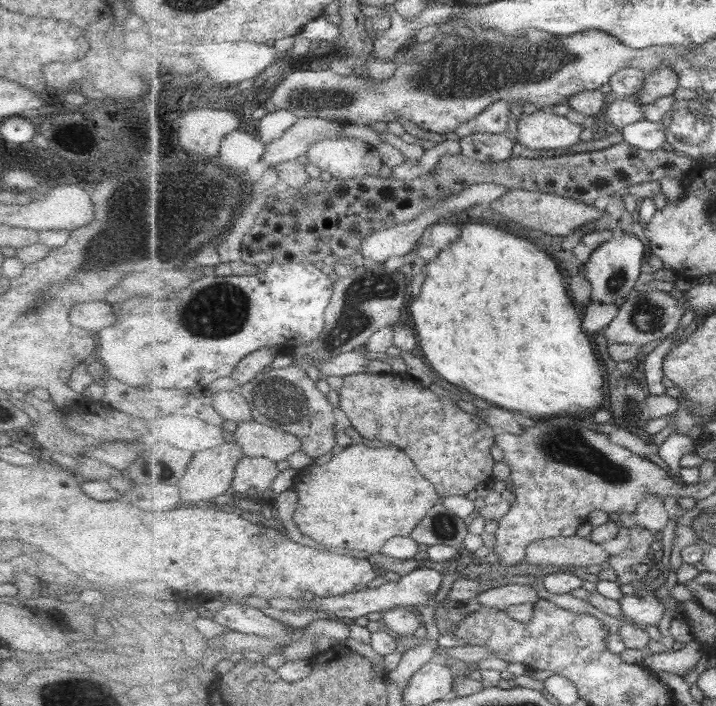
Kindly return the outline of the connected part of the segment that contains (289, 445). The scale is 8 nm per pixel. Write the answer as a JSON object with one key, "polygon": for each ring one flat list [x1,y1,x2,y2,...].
{"polygon":[[257,420,238,424,234,438,243,447,246,456,265,457,283,462,302,449,302,440,283,430,267,426]]}

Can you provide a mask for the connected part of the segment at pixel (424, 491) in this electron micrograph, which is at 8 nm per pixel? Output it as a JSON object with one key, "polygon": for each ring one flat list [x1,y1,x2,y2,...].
{"polygon":[[362,443,336,450,331,460,323,466,315,464,301,470,294,478,292,489,299,496,293,520,303,535,334,551,347,548,369,554,379,553,391,538,411,537,440,497,436,487,421,476,415,462,403,450,373,448]]}

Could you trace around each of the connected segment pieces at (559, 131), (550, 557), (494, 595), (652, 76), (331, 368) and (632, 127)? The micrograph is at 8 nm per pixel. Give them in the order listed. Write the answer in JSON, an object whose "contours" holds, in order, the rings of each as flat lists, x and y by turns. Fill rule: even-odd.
{"contours":[[[538,108,534,113,522,113,518,118,516,141,530,150,569,148,581,141,583,126,573,124,565,115,553,114,551,108]],[[577,535,549,538,534,542,526,548,525,562,533,566,593,566,612,557,599,543]],[[508,584,487,589,476,596,481,606,503,610,511,604,527,604,537,602,539,596,530,585]],[[662,66,648,74,643,90,638,92,635,99,642,104,653,104,659,98,673,96,679,86,679,77,673,66]],[[366,347,354,352,344,353,337,358,333,358,325,363,321,363,317,369,319,376,336,376,344,378,355,374,365,373,369,366,369,352]],[[645,119,634,122,625,126,621,134,624,136,624,142,646,151,661,149,667,142,666,128,662,121,650,122]]]}

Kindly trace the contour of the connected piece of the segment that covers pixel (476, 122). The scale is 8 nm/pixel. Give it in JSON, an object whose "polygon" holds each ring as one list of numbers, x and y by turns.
{"polygon":[[498,100,496,103,491,104,491,106,488,106,473,120,456,128,455,133,458,138,482,132,506,134,507,128,509,128,510,114,509,101]]}

